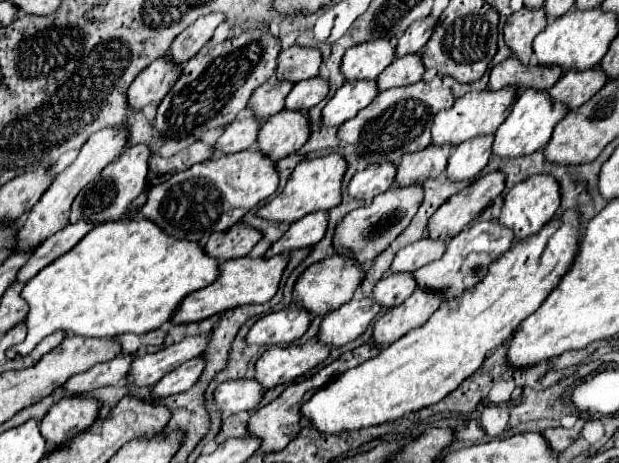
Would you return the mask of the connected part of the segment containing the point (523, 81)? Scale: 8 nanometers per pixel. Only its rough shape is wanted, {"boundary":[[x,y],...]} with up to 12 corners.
{"boundary":[[507,58],[489,74],[489,90],[549,90],[561,70]]}

